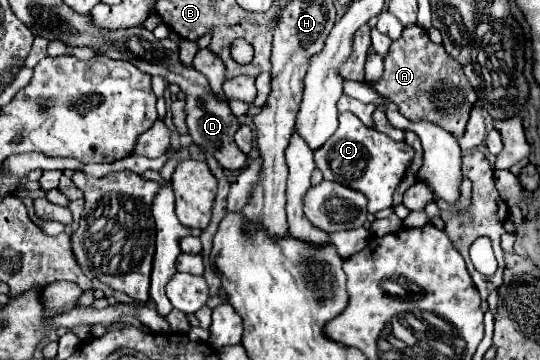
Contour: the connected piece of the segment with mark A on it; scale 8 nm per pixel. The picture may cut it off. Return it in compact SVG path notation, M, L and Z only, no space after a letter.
M408 25L408 27L404 27L402 37L400 37L398 41L392 41L392 45L390 45L390 49L388 49L388 55L384 55L384 73L382 73L382 77L380 77L376 83L372 83L372 89L374 89L378 95L382 95L382 97L390 99L392 103L396 103L398 111L400 111L408 121L432 121L432 123L436 123L436 125L444 127L446 131L454 133L456 137L460 137L460 135L464 133L464 127L466 127L468 117L470 117L470 109L472 109L472 105L476 103L476 91L472 89L472 85L470 85L470 89L468 89L468 79L466 79L466 75L464 75L464 71L462 71L460 63L458 63L458 61L454 61L454 59L444 51L444 47L442 47L442 45L432 43L432 41L430 41L430 37L428 37L428 33L426 33L426 29L422 29L420 25Z

